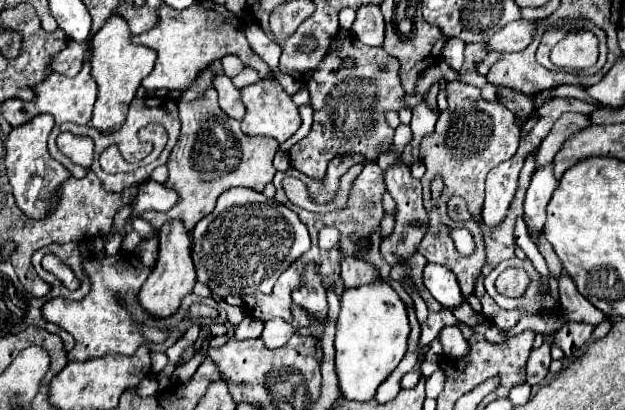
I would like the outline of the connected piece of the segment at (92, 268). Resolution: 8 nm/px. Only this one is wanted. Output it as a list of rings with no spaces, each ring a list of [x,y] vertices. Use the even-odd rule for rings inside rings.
[[[119,251],[117,255],[103,257],[103,259],[89,259],[89,261],[83,259],[81,267],[85,269],[91,281],[91,291],[81,301],[63,299],[63,297],[49,299],[43,305],[45,321],[59,325],[61,329],[73,335],[75,347],[67,351],[69,361],[87,361],[87,359],[115,355],[115,353],[133,355],[139,349],[139,345],[147,343],[141,335],[141,325],[149,325],[149,321],[153,321],[153,317],[141,311],[141,307],[135,303],[135,297],[141,285],[145,283],[145,279],[149,277],[151,269],[141,265],[135,253],[127,253],[127,251]],[[115,291],[121,293],[121,297],[125,299],[125,307],[119,307],[115,303],[113,299]]]

